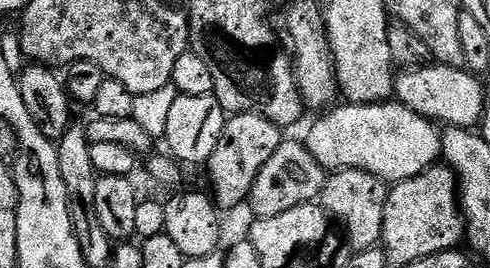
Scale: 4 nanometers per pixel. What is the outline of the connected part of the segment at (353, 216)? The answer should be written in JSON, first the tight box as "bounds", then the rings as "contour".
{"bounds":[318,169,389,250],"contour":[[[338,169],[325,180],[318,201],[342,230],[347,244],[349,241],[353,245],[353,250],[374,249],[381,244],[384,235],[388,191],[389,186],[381,177],[375,177],[361,169]]]}

